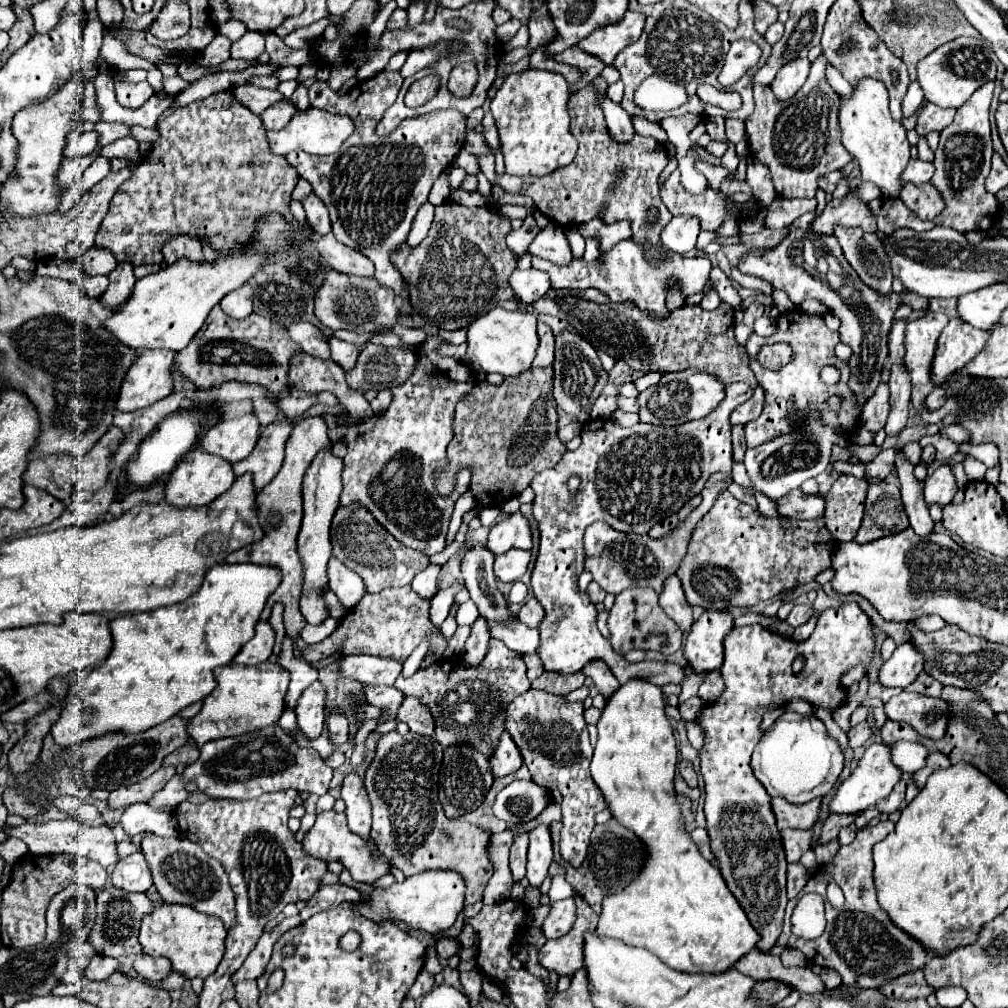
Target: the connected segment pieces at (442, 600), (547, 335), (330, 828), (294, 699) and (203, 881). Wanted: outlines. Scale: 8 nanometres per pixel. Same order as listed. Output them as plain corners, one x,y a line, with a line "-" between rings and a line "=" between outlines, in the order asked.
462,581
462,583
454,583
450,589
442,589
442,591
438,591
434,597
432,597
432,621
440,627
442,623
444,623
444,619
448,617
448,609
450,609
450,605
452,605
452,601
454,601
454,595
456,595
456,591
460,591
460,589
464,589
466,587
466,583
=
538,323
538,337
540,337
540,347
536,353
536,359
532,365
536,367
548,367
554,361
554,333
546,323
=
324,811
316,815
316,823
314,827
308,831
308,835
304,837
304,847
310,855
316,855
316,859
324,859
324,861
340,861
344,863
344,867
352,873
354,881
364,881
364,883
374,883
380,875
390,871
390,863
386,859
372,859
370,851
366,851
364,841
354,835
348,829
346,823
346,815
344,813
336,813
336,811
=
286,637
284,645
282,645
282,653
280,653
280,665
284,665
292,679
290,679
290,689
286,695
286,709
294,711
296,703
298,703
298,695
302,695
302,691
318,679
318,671
312,667
312,663
304,661
304,659
296,659
294,651
292,651
292,641
=
146,833
142,839
142,853
148,859
154,887
162,901
184,903
202,911
206,915
216,915
224,921
226,929
236,925
236,909
234,909
234,895
228,883
228,875
216,863
216,859
204,855
200,847
188,843
188,839
180,837
160,837
154,833

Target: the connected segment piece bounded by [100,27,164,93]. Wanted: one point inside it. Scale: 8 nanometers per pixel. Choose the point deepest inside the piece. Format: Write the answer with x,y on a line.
113,52

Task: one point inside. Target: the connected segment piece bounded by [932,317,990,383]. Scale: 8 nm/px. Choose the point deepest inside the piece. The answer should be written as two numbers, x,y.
960,342

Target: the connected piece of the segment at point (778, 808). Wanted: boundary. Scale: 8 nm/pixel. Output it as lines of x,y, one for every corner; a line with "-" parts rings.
774,797
772,809
776,811
776,819
778,819
780,829
786,829
786,827
812,829
818,821
818,815
820,815
820,803
822,803
822,797
816,797
804,805
794,805
782,797

